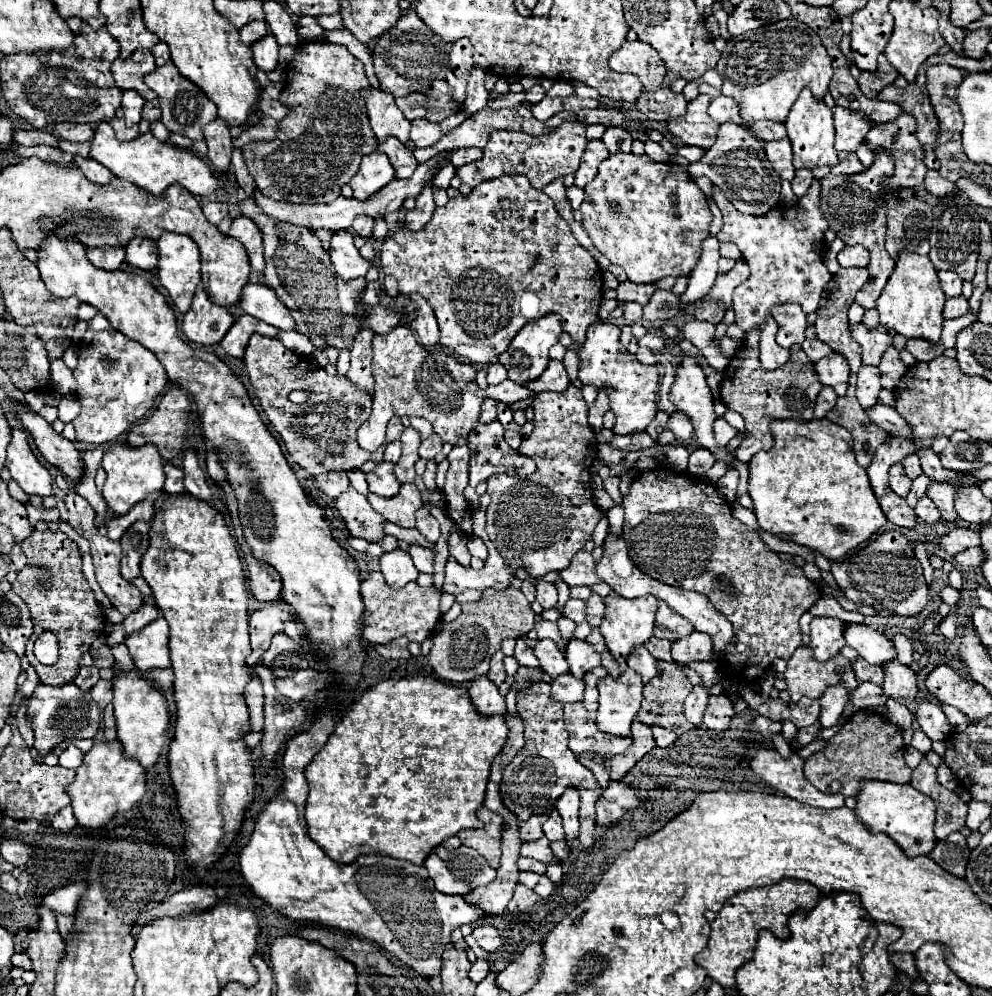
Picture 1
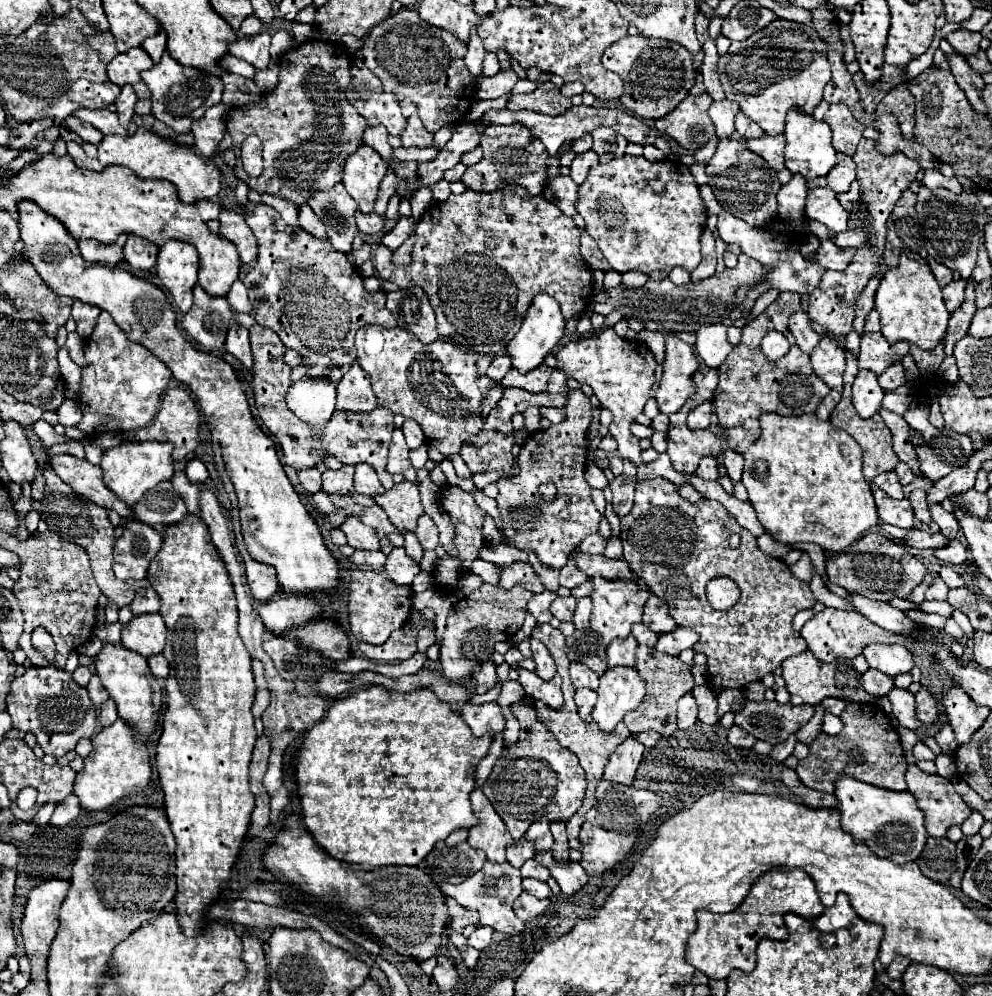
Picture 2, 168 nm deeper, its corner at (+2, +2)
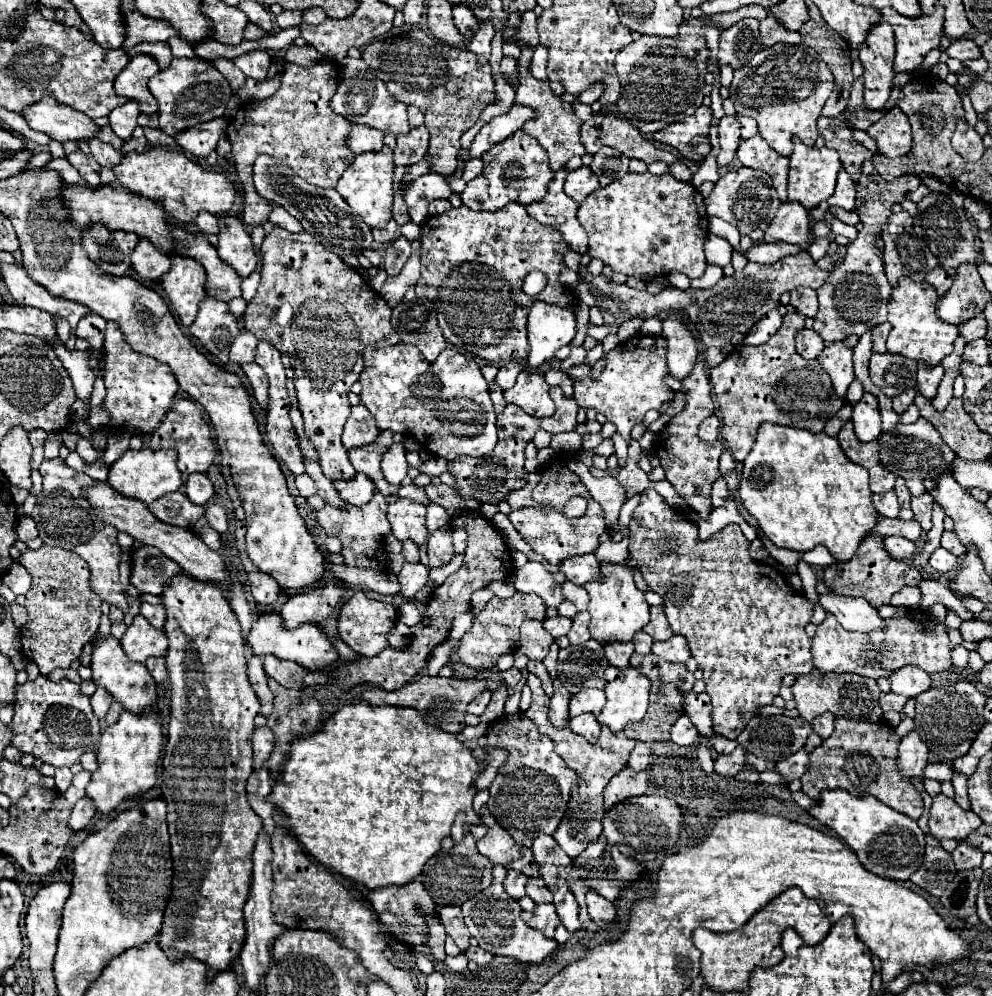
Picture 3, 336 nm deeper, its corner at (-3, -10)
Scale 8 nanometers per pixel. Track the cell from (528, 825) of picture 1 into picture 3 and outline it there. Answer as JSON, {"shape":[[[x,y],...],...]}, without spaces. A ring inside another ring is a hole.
{"shape":[[[510,871],[510,873],[508,873],[508,877],[506,877],[506,883],[504,883],[504,885],[506,885],[508,895],[512,895],[514,899],[524,897],[524,895],[526,895],[526,891],[524,891],[526,881],[528,881],[528,877],[526,877],[526,875],[520,875],[518,871]]]}

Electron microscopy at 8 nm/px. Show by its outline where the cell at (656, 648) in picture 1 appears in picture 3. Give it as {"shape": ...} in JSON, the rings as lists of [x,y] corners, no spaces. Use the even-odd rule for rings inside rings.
{"shape":[[[640,631],[640,633],[636,633],[634,635],[634,639],[632,639],[632,643],[636,645],[636,653],[650,653],[652,651],[652,637],[648,635],[648,633],[644,633],[644,631]]]}

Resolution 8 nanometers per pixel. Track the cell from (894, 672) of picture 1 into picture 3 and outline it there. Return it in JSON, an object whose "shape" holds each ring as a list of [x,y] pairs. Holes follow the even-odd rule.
{"shape":[[[914,729],[900,739],[898,769],[906,779],[922,777],[922,769],[926,763],[928,763],[928,747]]]}

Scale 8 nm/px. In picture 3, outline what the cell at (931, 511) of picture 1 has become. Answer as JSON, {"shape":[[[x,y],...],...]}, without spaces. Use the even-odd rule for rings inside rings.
{"shape":[[[924,493],[924,495],[920,495],[920,497],[912,497],[912,511],[914,511],[914,519],[922,525],[922,529],[924,531],[930,531],[930,527],[932,527],[932,521],[930,521],[930,515],[932,515],[932,503],[934,503],[934,499],[928,495],[928,493]]]}

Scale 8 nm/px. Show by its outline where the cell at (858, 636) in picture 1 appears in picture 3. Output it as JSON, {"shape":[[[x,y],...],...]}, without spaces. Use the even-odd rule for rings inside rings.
{"shape":[[[900,667],[900,671],[894,671],[892,677],[888,677],[890,689],[904,697],[918,697],[922,691],[928,691],[932,681],[926,671],[920,667]]]}

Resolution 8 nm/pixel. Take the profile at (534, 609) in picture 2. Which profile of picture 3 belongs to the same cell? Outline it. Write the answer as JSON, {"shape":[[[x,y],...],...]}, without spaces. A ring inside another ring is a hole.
{"shape":[[[528,619],[520,627],[520,647],[518,647],[518,651],[528,655],[530,659],[542,661],[548,655],[552,641],[554,641],[554,637],[548,635],[548,631],[544,631],[542,621]]]}

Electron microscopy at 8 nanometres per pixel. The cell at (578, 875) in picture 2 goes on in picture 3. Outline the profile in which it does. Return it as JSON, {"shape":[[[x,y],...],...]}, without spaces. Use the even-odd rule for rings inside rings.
{"shape":[[[588,891],[586,893],[586,903],[588,903],[588,915],[598,923],[598,927],[606,927],[608,921],[612,921],[616,917],[616,909],[614,905],[604,899],[602,895],[598,895],[596,891]]]}

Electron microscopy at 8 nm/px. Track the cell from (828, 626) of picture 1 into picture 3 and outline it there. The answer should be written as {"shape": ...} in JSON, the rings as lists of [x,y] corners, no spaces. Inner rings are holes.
{"shape":[[[900,613],[886,623],[886,631],[868,635],[868,633],[852,633],[840,627],[834,615],[826,615],[822,625],[812,639],[812,659],[814,667],[822,673],[860,673],[864,677],[888,677],[892,671],[904,665],[918,665],[926,673],[942,673],[952,667],[950,659],[952,643],[948,639],[946,627],[940,623],[932,623],[930,629],[916,627],[916,623]]]}

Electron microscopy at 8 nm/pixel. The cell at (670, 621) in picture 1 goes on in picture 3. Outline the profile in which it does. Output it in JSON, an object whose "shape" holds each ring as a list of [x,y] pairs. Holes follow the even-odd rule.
{"shape":[[[650,607],[650,623],[644,627],[644,631],[654,639],[654,641],[668,641],[674,633],[668,627],[668,621],[664,617],[664,607]]]}

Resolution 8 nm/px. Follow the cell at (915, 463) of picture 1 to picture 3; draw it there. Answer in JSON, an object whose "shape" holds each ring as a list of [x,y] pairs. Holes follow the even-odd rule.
{"shape":[[[896,479],[896,485],[894,485],[894,491],[896,491],[896,495],[898,495],[898,501],[900,501],[900,507],[910,507],[910,499],[912,499],[912,495],[910,495],[910,491],[908,491],[908,487],[904,487],[904,479]]]}

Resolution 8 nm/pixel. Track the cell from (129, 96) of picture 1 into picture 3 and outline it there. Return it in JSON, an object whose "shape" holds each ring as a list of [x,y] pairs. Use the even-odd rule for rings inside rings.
{"shape":[[[128,101],[126,105],[116,107],[116,109],[108,115],[112,131],[114,131],[120,139],[128,141],[130,135],[132,135],[132,131],[134,131],[134,127],[136,127],[138,115],[140,115],[140,109],[138,109],[138,103],[136,103],[136,101]]]}

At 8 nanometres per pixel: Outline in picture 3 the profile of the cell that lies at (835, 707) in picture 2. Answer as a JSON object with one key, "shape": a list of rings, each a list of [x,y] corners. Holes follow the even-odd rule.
{"shape":[[[820,715],[820,717],[816,717],[814,721],[812,721],[812,725],[814,725],[814,731],[822,737],[822,739],[828,739],[830,735],[832,735],[832,731],[834,731],[834,715]]]}

